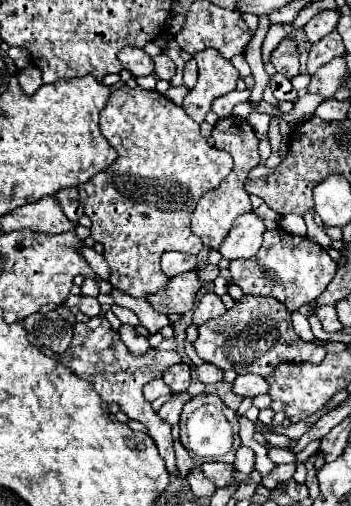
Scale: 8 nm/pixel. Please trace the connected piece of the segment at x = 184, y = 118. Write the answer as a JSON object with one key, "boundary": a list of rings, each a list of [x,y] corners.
{"boundary":[[[120,87],[110,93],[106,107],[100,111],[100,131],[106,141],[116,149],[118,159],[90,181],[78,187],[84,213],[92,219],[92,239],[104,245],[104,257],[112,269],[110,283],[132,297],[146,297],[150,291],[158,291],[166,285],[168,277],[162,275],[158,259],[166,251],[182,251],[198,255],[202,241],[190,231],[190,215],[204,191],[218,187],[230,173],[230,153],[210,147],[200,135],[200,127],[186,111],[174,105],[158,91],[146,91],[142,87]]]}

